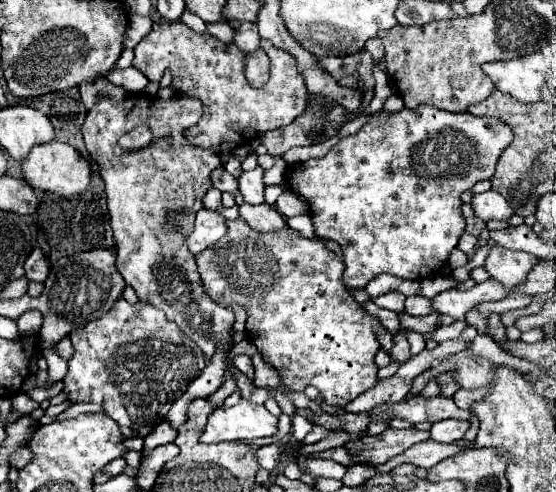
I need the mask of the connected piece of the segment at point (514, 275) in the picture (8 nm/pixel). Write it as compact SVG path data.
M495 245L489 251L485 269L489 271L489 275L493 279L505 283L505 287L517 287L517 283L525 281L525 275L529 273L529 269L533 267L535 261L537 259L533 259L533 255L529 255L529 253L509 251L509 249Z

